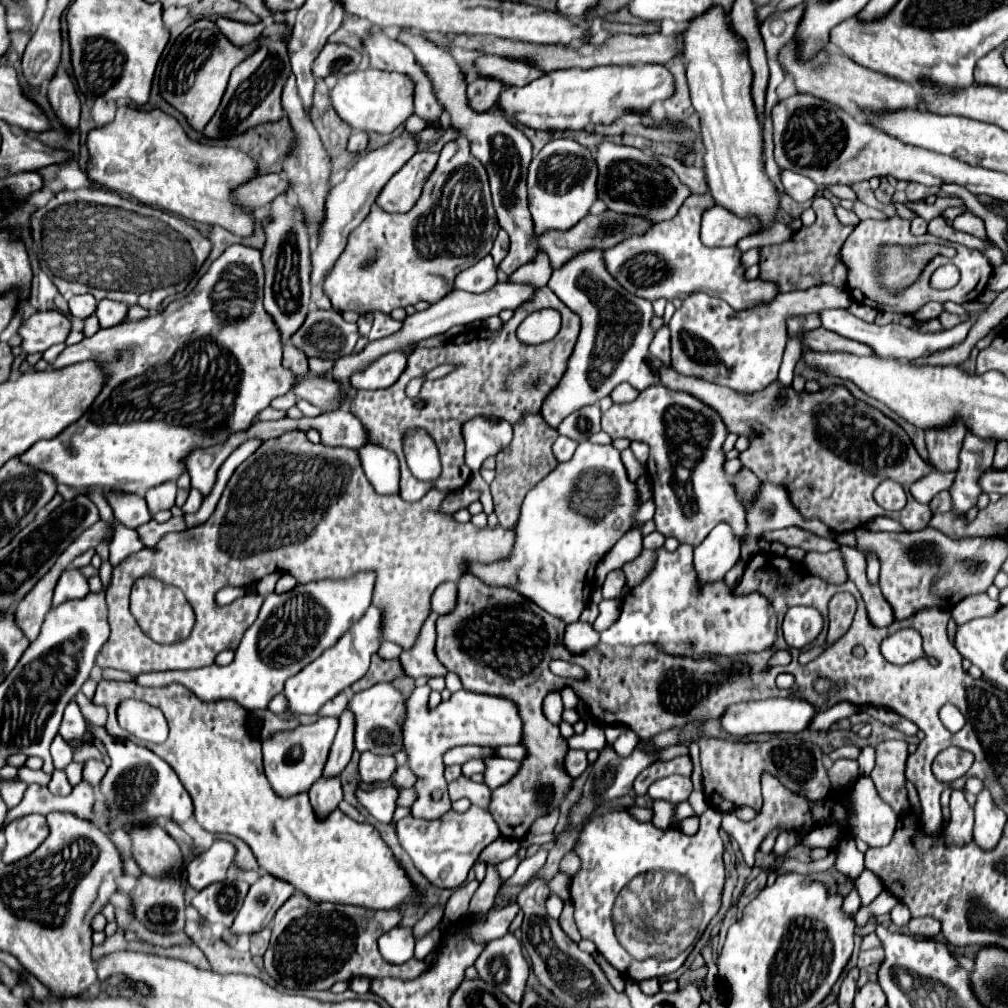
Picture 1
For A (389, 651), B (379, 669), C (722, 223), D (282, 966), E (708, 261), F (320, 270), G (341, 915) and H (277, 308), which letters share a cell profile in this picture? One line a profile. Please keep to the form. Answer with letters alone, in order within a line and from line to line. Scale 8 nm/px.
A
B
C
D G
E
F
H

